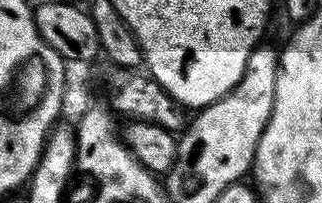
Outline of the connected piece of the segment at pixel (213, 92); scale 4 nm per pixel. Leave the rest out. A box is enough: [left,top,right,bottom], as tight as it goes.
[142,47,255,109]

